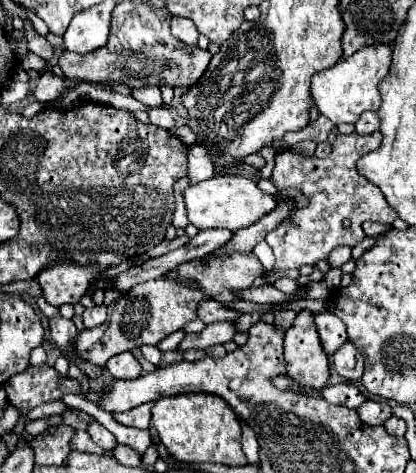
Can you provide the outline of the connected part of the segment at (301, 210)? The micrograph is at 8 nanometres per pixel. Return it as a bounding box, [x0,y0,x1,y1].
[267,131,397,271]

